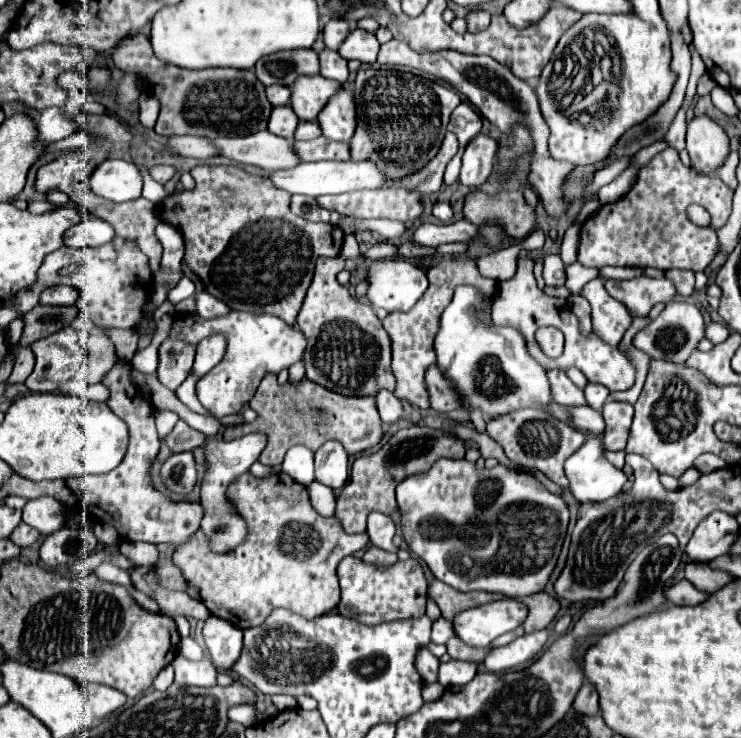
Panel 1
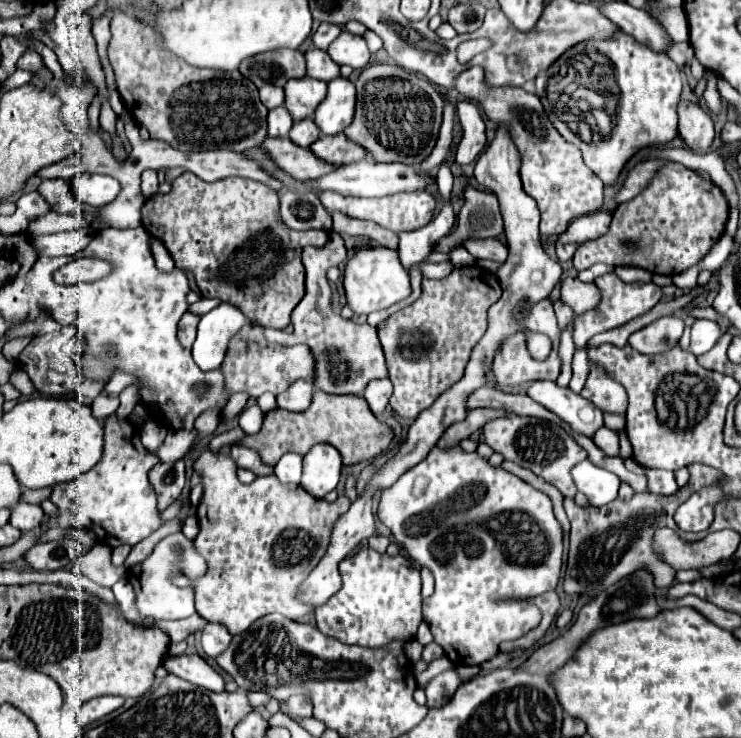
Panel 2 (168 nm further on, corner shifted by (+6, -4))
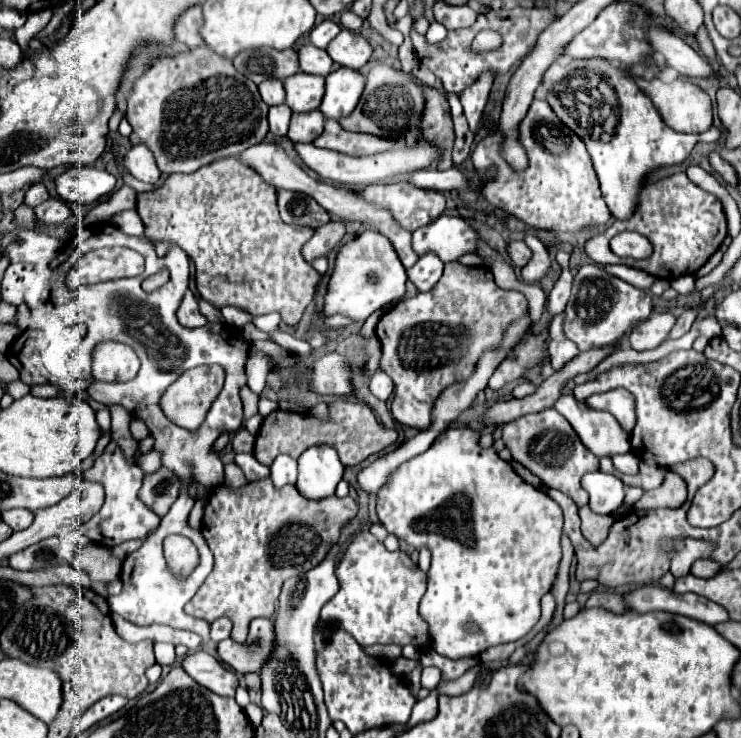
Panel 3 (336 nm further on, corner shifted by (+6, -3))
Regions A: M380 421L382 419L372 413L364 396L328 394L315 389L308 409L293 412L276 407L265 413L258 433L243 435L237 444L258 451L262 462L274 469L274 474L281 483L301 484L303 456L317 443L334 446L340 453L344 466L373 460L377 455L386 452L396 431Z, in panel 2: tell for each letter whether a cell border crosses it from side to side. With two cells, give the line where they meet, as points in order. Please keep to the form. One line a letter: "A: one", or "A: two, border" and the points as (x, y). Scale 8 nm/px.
A: two, border (302, 456), (297, 452), (287, 451), (272, 467)

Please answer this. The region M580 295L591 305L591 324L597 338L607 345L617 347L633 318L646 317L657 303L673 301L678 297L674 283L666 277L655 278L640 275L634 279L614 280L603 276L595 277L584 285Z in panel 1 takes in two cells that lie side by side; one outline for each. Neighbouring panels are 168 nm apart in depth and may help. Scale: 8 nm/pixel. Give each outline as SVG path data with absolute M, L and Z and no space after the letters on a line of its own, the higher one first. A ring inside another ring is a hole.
M640 275L634 279L605 279L605 289L620 301L633 318L646 317L657 303L673 301L678 297L674 283L666 277Z
M603 276L586 283L580 295L591 305L591 324L597 338L611 347L617 347L633 320L626 306L611 297L605 289Z

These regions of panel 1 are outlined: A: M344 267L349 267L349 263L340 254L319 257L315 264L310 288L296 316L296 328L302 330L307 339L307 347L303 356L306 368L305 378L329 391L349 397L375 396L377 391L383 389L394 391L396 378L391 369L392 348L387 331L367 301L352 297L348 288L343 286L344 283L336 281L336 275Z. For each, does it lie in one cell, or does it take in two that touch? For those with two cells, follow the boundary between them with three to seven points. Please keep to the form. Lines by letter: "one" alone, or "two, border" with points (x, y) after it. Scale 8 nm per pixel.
A: one

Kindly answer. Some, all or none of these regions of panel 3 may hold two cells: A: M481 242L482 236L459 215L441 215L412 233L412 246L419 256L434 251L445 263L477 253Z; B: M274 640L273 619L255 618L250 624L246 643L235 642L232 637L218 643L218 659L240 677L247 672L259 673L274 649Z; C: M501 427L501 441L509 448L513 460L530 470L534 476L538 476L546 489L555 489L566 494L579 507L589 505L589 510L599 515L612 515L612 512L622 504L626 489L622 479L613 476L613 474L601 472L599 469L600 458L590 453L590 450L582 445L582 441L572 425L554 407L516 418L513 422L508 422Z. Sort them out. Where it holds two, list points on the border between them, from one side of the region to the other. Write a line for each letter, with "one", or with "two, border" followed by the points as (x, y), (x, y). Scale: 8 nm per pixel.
A: one
B: one
C: two, border (599, 469), (586, 472), (580, 479), (583, 489), (588, 494), (589, 504)

